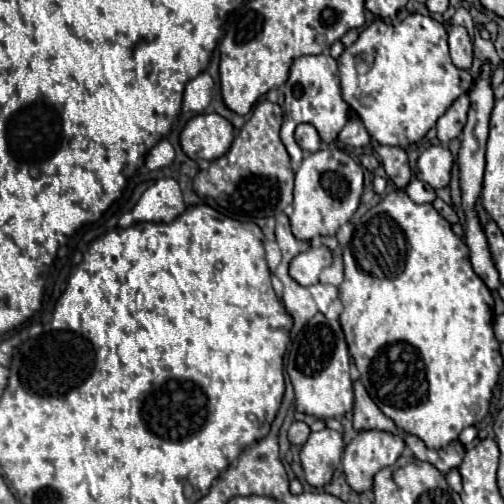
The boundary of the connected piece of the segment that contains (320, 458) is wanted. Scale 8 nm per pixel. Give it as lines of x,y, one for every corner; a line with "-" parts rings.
320,430
312,432
300,450
300,462
306,474
306,482
314,488
322,488
332,480
334,470
340,466
344,440
340,432

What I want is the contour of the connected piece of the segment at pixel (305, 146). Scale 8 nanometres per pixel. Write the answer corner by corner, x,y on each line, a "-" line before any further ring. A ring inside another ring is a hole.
300,124
296,128
296,140
298,140
300,148
306,152
316,152
322,148
322,140
312,124

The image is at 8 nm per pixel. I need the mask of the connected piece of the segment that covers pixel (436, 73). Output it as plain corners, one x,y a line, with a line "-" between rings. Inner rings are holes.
410,14
398,26
388,26
382,20
374,20
358,36
358,40
352,46
348,46
344,54
338,58
338,70
342,96
350,104
350,108
356,110
370,136
380,144
400,148
416,144
448,110
448,106
458,96
468,94
474,86
474,78
470,76
470,72
456,68
450,60
446,28
430,16
422,14

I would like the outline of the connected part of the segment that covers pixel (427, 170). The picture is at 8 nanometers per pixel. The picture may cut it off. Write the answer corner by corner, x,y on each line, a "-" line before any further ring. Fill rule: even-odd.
430,146
418,158
418,172
422,172
422,182
432,188
444,188
450,182
452,154
444,146

